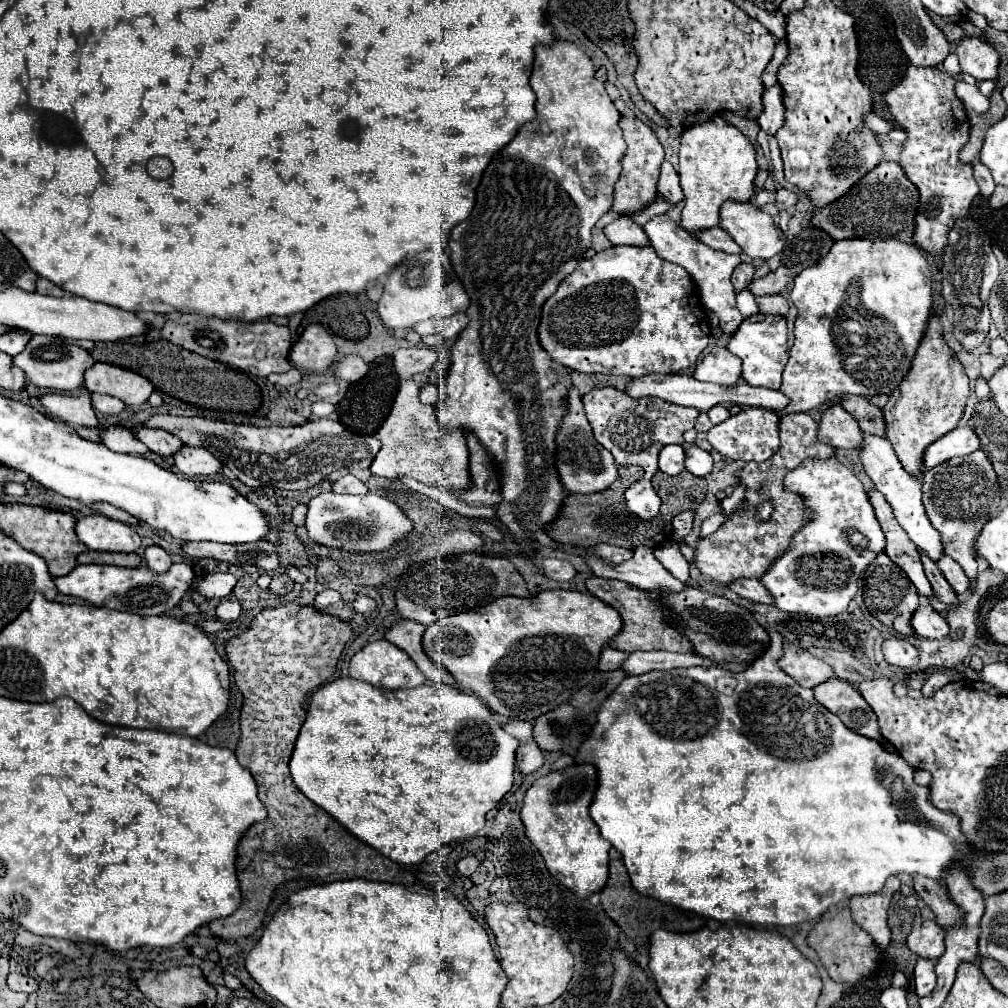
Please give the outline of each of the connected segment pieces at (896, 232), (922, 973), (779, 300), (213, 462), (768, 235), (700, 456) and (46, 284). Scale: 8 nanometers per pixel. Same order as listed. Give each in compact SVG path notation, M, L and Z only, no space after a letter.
M881 162L875 170L863 176L843 198L823 210L815 210L811 224L825 230L833 240L897 238L901 242L913 242L917 202L919 190L907 180L899 162Z
M919 958L917 966L915 966L915 992L919 998L927 996L933 992L935 984L937 984L937 976L935 976L935 962L927 960L927 958Z
M773 294L773 296L759 296L757 298L757 304L759 304L759 310L763 314L779 314L779 316L785 316L787 310L789 310L789 302L783 294Z
M183 446L175 456L175 466L185 478L193 480L207 480L215 478L223 472L223 464L205 448L191 448Z
M725 202L721 206L721 228L729 232L751 258L769 260L785 246L783 230L767 212L755 208L751 202Z
M689 446L685 450L685 468L693 474L693 476L705 476L713 470L713 458L707 450L701 450L699 446Z
M37 278L37 292L47 294L47 296L65 296L65 290L61 290L59 286L55 286L53 282L45 278Z

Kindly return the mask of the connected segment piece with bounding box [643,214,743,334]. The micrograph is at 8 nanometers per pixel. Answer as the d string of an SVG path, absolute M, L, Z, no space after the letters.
M667 214L663 216L655 216L655 220L649 220L645 226L643 226L651 246L655 248L657 256L669 260L669 262L675 262L675 264L681 264L693 278L697 290L699 290L699 296L701 296L701 302L717 314L719 318L719 326L725 334L733 334L743 316L741 312L735 308L735 288L731 284L731 274L735 270L735 266L741 262L741 258L737 254L723 254L723 252L717 252L709 246L705 246L703 242L699 242L697 238L693 240L691 234L687 234L679 224L675 224Z

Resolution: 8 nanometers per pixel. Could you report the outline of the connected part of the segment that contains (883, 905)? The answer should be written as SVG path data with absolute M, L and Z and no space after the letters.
M891 876L883 888L883 892L867 894L867 896L855 896L849 902L853 920L871 934L871 938L885 950L891 938L889 926L887 926L887 910L893 892L897 892L901 886L897 876Z

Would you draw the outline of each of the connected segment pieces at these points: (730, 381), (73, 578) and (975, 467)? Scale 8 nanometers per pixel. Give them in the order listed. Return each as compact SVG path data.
M715 346L695 368L693 376L703 382L715 382L731 388L741 378L741 364L739 364L739 358L731 354L727 348Z
M179 562L173 564L169 572L165 574L153 574L149 568L119 568L119 566L99 566L99 564L87 564L87 566L75 566L67 576L53 578L57 590L65 596L81 598L93 606L105 606L113 610L125 610L135 612L141 616L159 616L167 610L179 606L183 594L191 586L195 578L193 566Z
M981 450L971 456L957 456L947 460L947 464L939 464L923 474L923 504L931 524L939 530L945 554L951 556L965 574L969 576L971 591L975 587L977 560L973 554L973 544L983 530L983 526L999 512L1001 490L993 466Z

